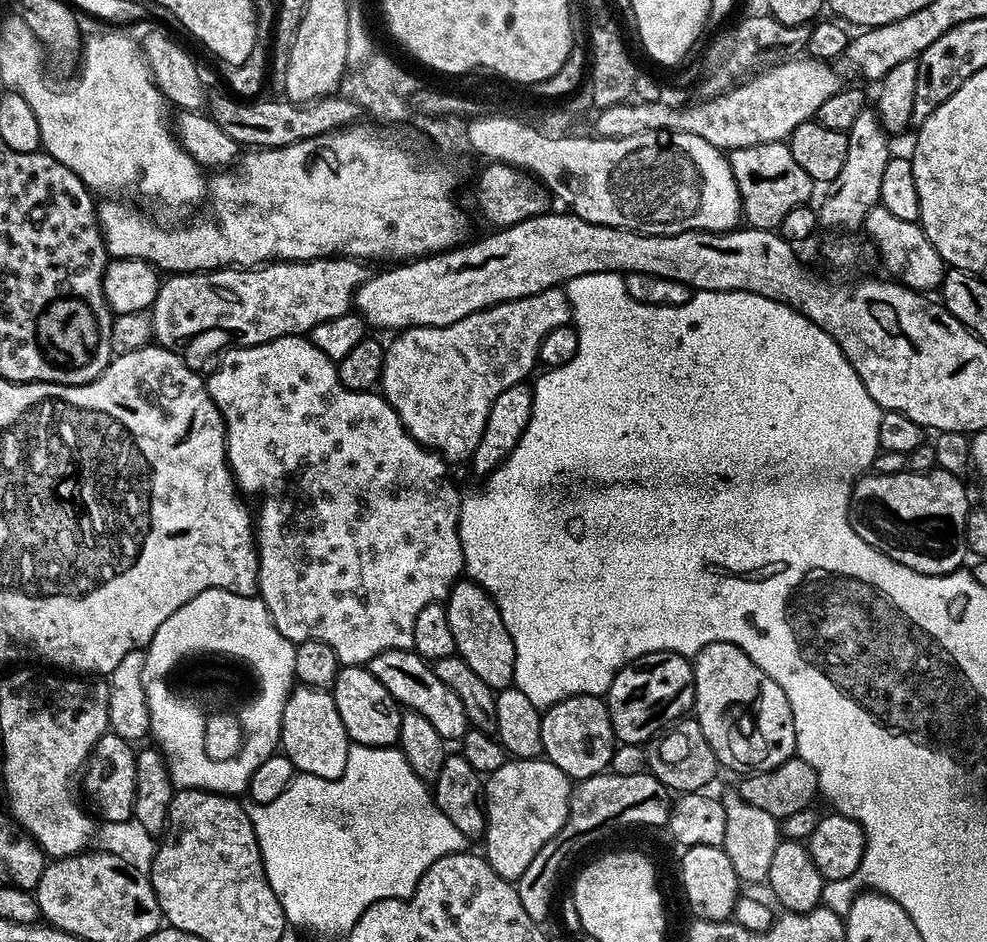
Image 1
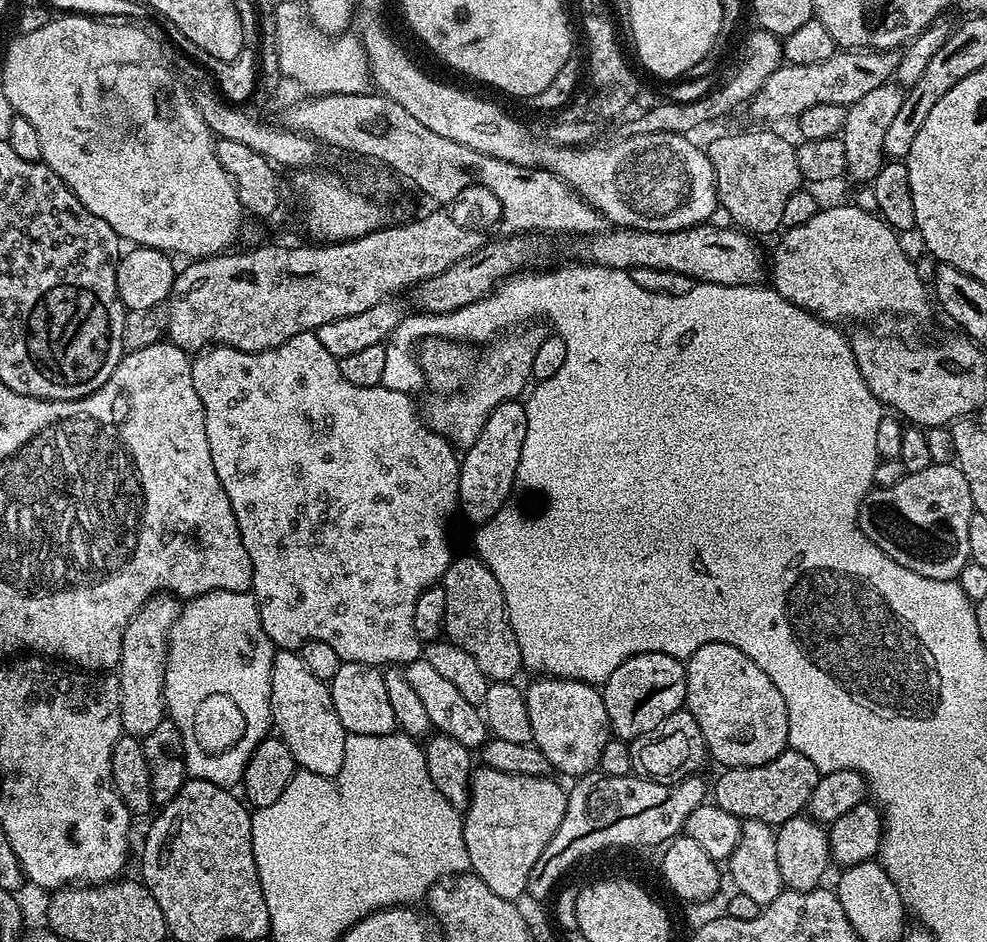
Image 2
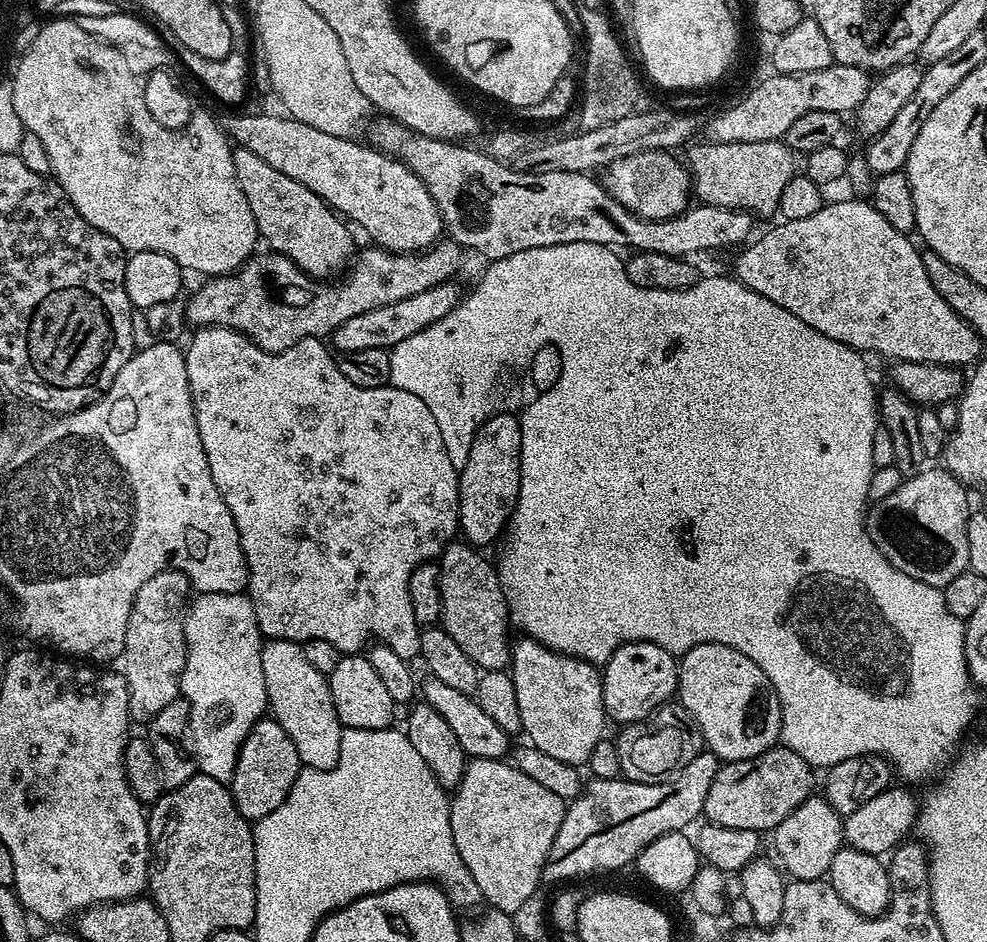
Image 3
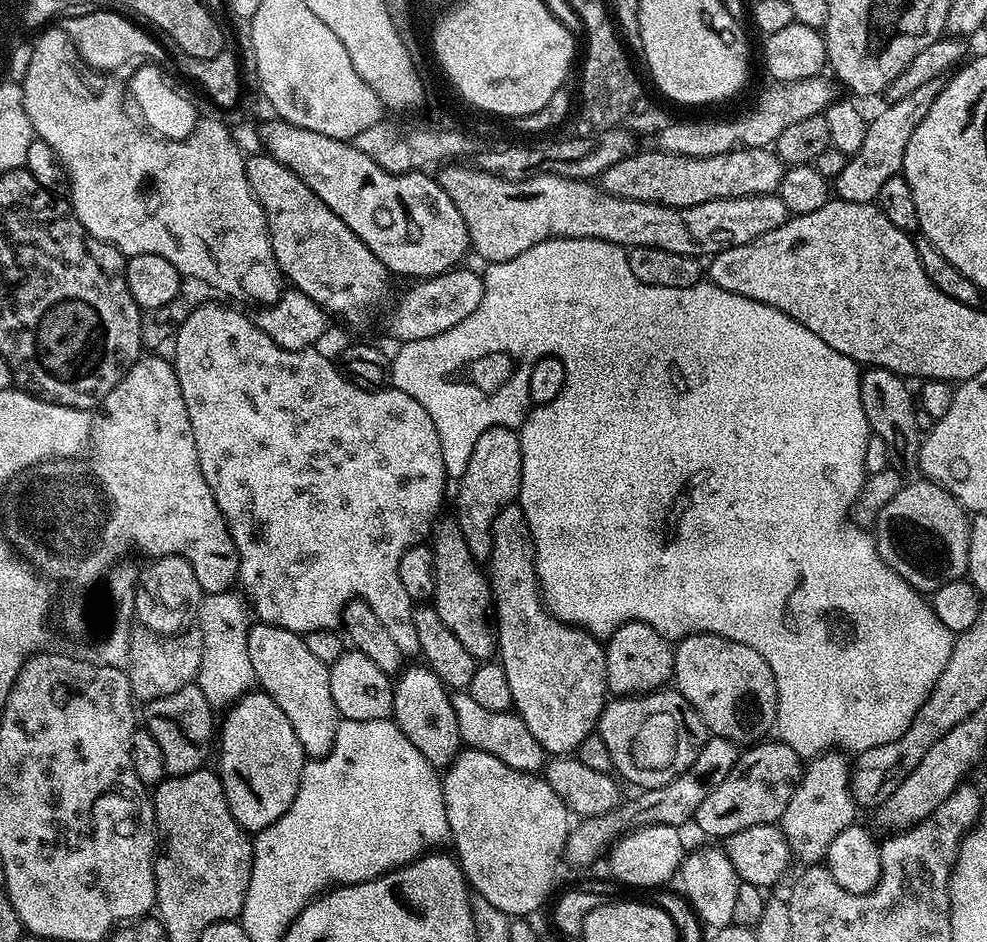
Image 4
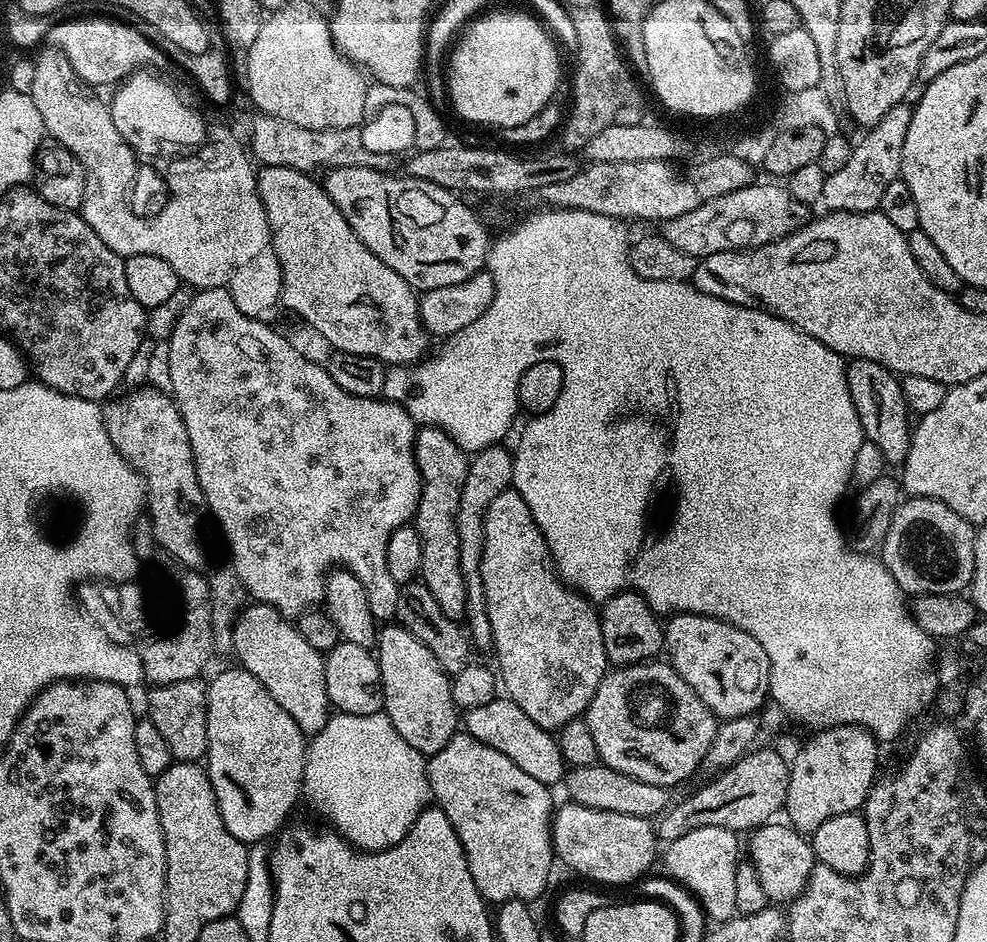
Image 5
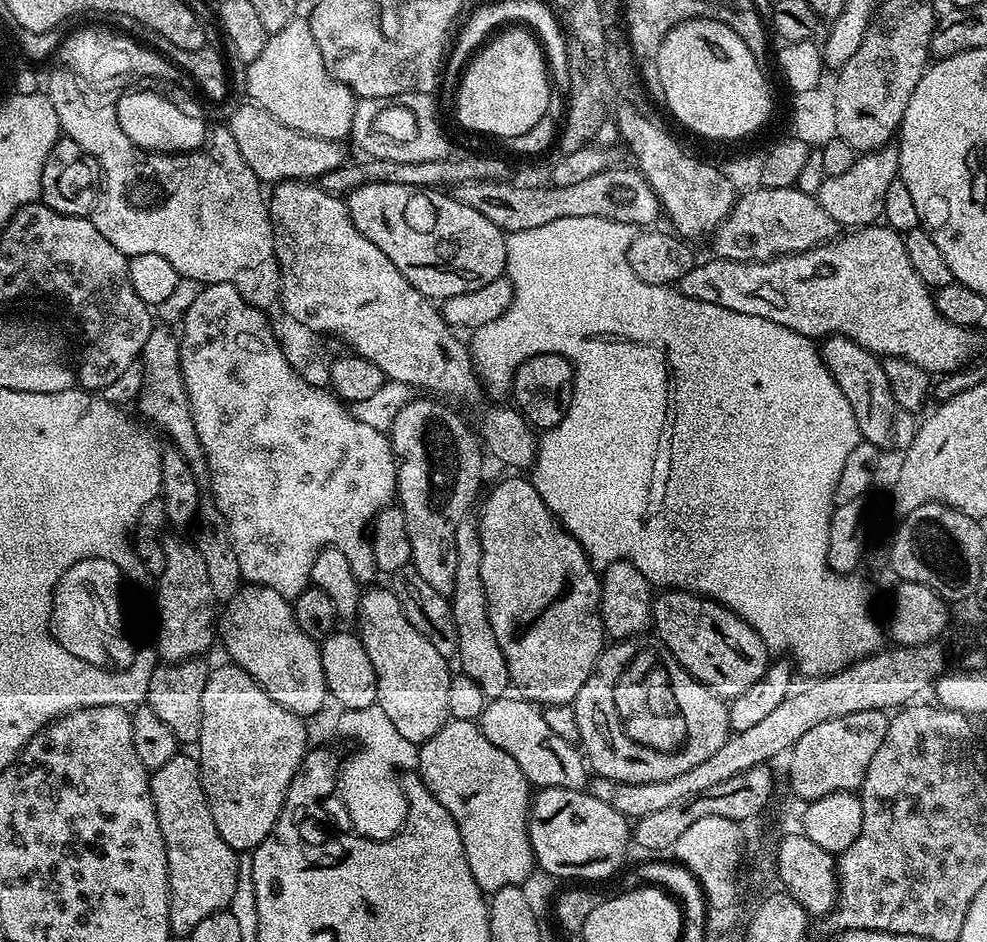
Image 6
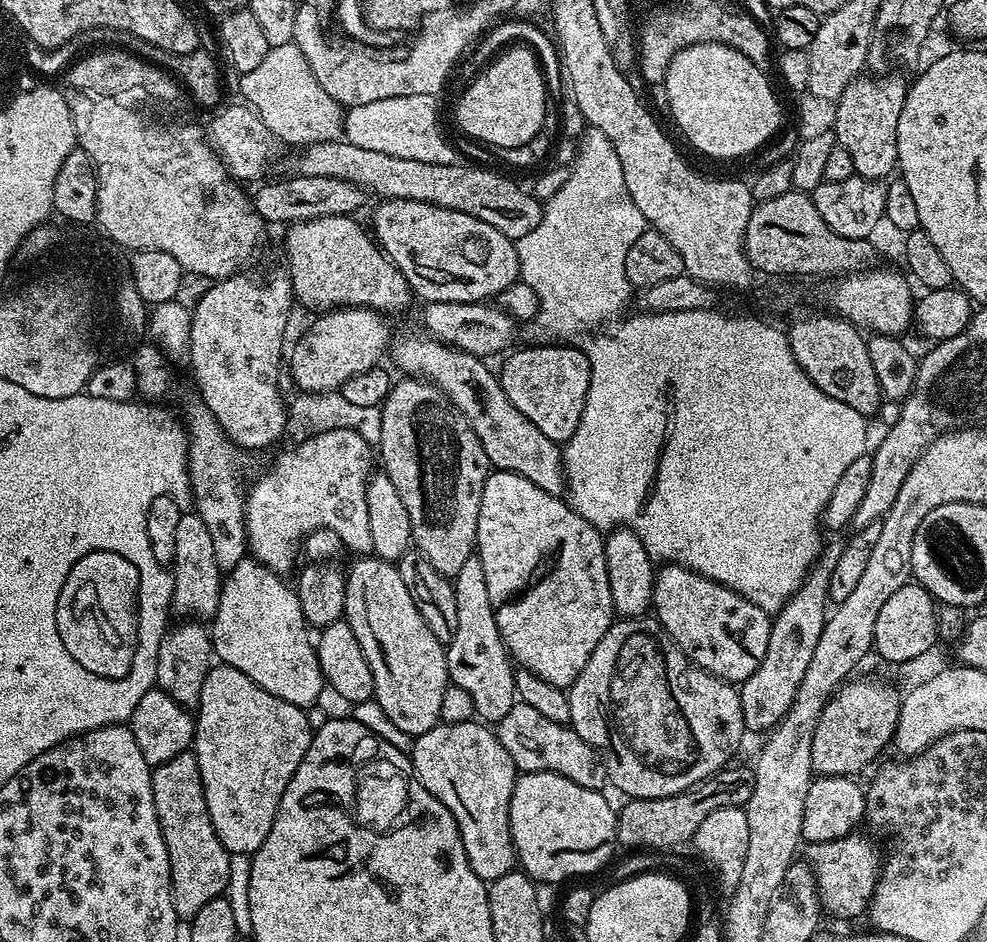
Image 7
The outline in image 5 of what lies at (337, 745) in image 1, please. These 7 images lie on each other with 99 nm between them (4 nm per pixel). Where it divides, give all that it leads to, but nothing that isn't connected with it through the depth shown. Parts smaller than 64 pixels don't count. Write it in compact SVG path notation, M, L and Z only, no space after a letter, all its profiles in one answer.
M255 602L249 603L236 617L236 623L232 626L231 651L236 651L239 667L254 674L266 690L270 690L270 698L298 722L298 726L306 734L315 734L326 726L330 715L330 705L326 694L326 674L324 673L324 656L314 650L314 646L309 646L302 634L298 634L295 623L289 617L283 616L274 606L266 606Z

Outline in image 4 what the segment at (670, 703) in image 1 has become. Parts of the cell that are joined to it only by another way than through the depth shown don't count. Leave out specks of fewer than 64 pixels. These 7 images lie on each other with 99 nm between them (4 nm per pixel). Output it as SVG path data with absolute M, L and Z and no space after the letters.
M627 620L612 636L607 637L604 657L608 691L613 697L638 696L665 687L673 679L673 645L658 630L640 620Z

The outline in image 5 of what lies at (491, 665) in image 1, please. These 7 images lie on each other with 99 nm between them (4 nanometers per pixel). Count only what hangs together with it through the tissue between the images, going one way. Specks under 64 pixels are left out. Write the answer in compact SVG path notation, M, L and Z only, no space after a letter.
M424 426L416 433L416 462L420 465L422 491L416 508L414 527L422 544L419 579L434 594L434 602L442 606L442 614L459 621L465 615L466 582L458 562L458 530L456 515L462 486L466 482L469 457L444 429Z

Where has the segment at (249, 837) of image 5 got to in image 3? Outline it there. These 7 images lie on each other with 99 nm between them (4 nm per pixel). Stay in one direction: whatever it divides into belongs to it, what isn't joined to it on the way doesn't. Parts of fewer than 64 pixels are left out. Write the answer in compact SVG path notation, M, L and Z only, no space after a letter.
M260 719L240 744L230 781L232 797L240 813L250 822L255 822L278 810L278 806L286 802L301 767L298 750L294 750L294 742L290 742L290 734L286 734L286 730L282 730L276 720Z

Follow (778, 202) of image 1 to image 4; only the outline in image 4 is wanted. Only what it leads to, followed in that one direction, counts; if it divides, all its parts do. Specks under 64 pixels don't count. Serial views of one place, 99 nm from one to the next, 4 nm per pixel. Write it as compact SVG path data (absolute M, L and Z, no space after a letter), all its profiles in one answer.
M738 148L726 154L714 154L714 158L690 158L659 150L652 152L633 151L631 156L622 158L622 162L614 162L598 178L599 187L618 198L631 200L651 200L665 204L671 208L689 208L711 200L725 200L731 196L766 196L775 193L784 176L785 165L781 164L775 151L768 148Z

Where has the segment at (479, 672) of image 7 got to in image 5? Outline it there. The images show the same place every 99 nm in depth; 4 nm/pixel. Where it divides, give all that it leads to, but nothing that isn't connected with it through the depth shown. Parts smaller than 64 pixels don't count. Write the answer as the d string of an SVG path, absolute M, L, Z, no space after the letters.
M491 444L488 448L484 448L481 452L475 453L468 461L468 473L466 474L466 482L462 486L462 494L460 495L460 505L458 506L458 514L456 515L456 529L458 530L458 562L462 566L462 578L466 582L466 632L470 637L471 643L477 649L492 648L492 631L490 630L490 618L486 614L486 602L484 601L484 591L482 590L482 550L484 549L484 515L490 506L490 502L494 502L494 498L498 498L498 494L502 494L512 483L512 469L514 467L514 456L511 451L507 452L504 446L500 444Z

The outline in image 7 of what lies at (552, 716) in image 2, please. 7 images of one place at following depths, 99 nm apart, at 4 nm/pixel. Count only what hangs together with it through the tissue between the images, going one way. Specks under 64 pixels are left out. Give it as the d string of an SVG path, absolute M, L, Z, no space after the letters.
M492 470L489 471L482 490L482 502L478 510L475 555L479 556L482 570L486 573L486 590L490 590L490 606L494 610L496 625L504 640L504 646L508 649L509 657L519 667L530 670L538 678L565 690L571 688L573 682L578 678L578 674L582 674L586 662L590 662L590 654L594 650L594 646L598 646L598 642L602 642L602 634L606 634L606 630L614 622L610 574L606 574L606 554L601 529L586 522L586 518L578 515L571 504L565 502L561 497L546 494L546 490L538 490L538 486L534 486L534 482L526 482L526 478L513 472Z

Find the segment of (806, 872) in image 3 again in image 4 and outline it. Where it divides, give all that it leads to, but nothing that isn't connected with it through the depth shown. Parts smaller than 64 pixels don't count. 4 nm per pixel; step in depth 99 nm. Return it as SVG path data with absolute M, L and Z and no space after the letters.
M829 750L822 752L818 756L813 756L803 765L800 773L800 782L790 802L786 802L786 810L782 818L778 821L780 833L786 838L788 848L792 851L793 857L797 861L801 860L801 865L816 866L827 857L830 842L842 832L849 828L851 824L857 823L858 806L852 797L850 782L852 781L852 770L850 760L843 751Z

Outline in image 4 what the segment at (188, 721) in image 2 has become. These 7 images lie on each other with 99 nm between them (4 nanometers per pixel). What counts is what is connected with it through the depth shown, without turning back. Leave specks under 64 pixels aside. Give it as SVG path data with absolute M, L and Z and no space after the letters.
M239 591L210 592L203 597L198 615L198 630L202 634L202 666L196 671L195 683L200 685L202 694L206 694L213 709L227 709L240 696L253 691L256 675L254 666L250 666L249 627L250 605Z

